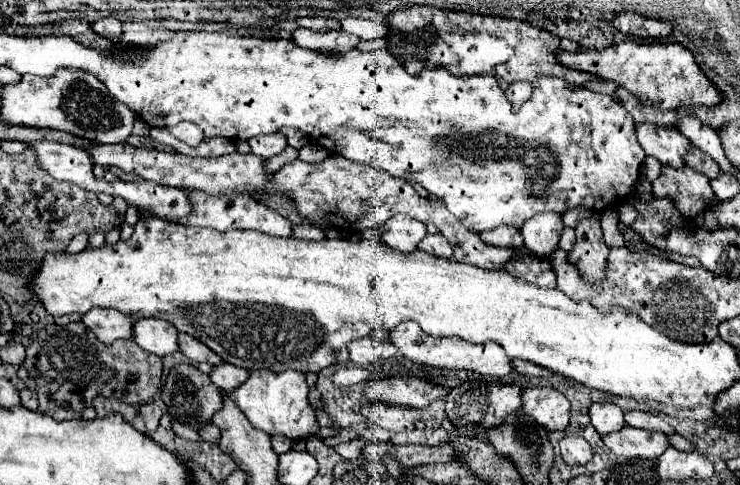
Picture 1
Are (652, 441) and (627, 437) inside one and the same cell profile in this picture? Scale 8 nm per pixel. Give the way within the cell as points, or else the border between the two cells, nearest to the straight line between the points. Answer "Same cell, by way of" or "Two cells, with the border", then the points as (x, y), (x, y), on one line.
Same cell, by way of (643, 441)

